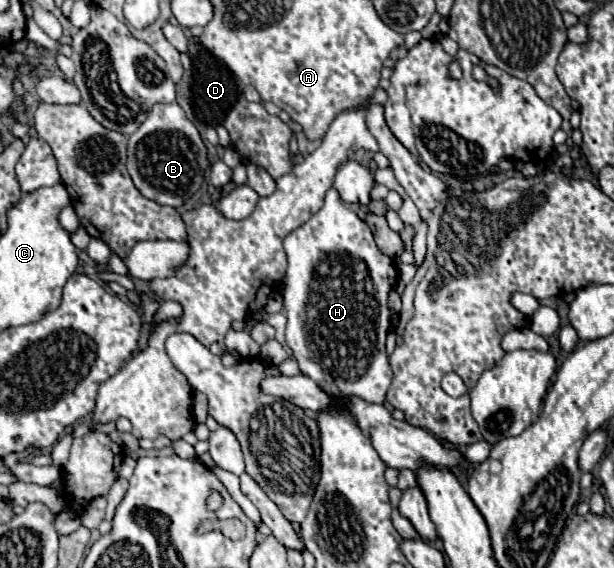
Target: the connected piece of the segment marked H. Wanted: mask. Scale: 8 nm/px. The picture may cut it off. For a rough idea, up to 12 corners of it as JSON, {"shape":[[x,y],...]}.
{"shape":[[334,187],[284,239],[286,343],[384,401],[398,279]]}

